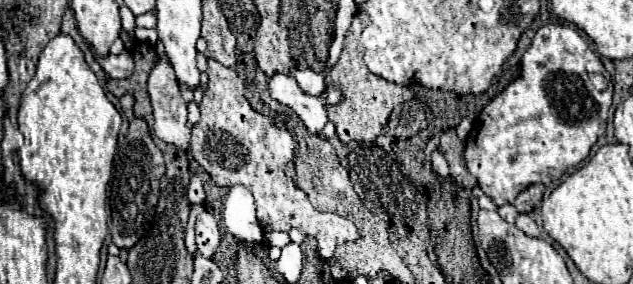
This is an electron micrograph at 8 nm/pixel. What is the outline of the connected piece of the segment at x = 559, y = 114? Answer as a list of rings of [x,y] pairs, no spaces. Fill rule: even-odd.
[[[566,24],[542,26],[522,56],[522,72],[510,82],[476,118],[468,138],[464,160],[468,170],[478,178],[478,186],[496,204],[514,202],[520,190],[542,182],[550,186],[568,168],[578,166],[592,144],[606,132],[608,108],[612,106],[612,78],[602,66],[590,44]]]

